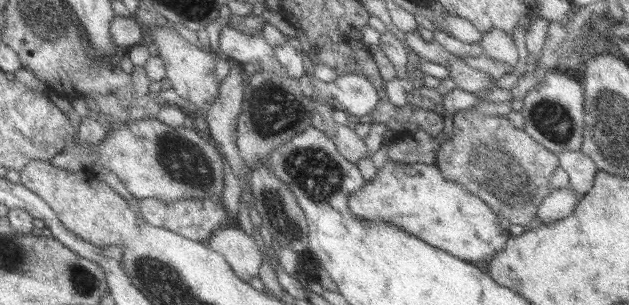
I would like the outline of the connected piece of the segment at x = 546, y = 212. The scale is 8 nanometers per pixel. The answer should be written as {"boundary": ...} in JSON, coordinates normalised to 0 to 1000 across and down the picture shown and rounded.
{"boundary":[[[906,607],[889,620],[874,620],[874,633],[862,649],[862,662],[852,682],[852,718],[862,734],[878,731],[909,698],[916,662],[925,639],[916,639]]]}

